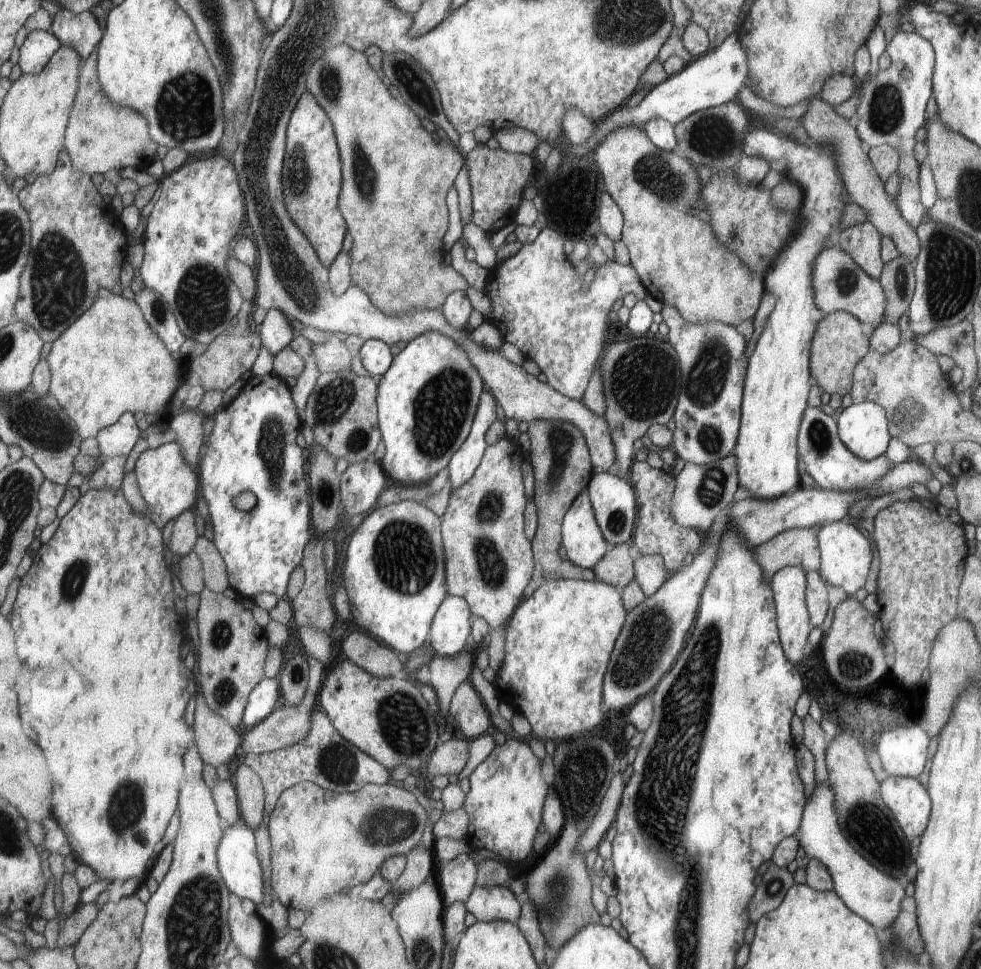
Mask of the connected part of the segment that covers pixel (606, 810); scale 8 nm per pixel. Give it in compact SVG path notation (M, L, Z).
M616 774L613 777L612 785L608 786L608 790L600 802L600 808L597 809L592 822L578 841L580 851L591 850L594 846L598 846L600 840L604 838L609 824L615 820L619 800L622 797L622 790L623 780L621 779L621 774Z

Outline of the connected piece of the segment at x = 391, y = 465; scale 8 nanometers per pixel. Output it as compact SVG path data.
M437 331L417 335L395 356L389 347L379 339L364 339L357 354L371 376L381 376L377 420L384 441L378 460L389 482L419 485L446 468L466 440L484 382L466 350Z

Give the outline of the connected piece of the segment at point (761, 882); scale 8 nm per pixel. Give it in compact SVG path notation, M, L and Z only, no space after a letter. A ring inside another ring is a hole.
M770 862L765 873L758 879L757 890L751 906L748 906L753 910L753 922L756 923L763 914L777 908L793 883L792 874L786 867L778 867Z

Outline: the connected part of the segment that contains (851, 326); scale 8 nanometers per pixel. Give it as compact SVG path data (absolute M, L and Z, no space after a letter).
M845 311L829 313L818 323L812 338L812 354L810 355L810 371L814 382L823 392L842 397L849 394L852 388L853 372L858 362L868 354L869 342L861 332L861 324L852 314Z

